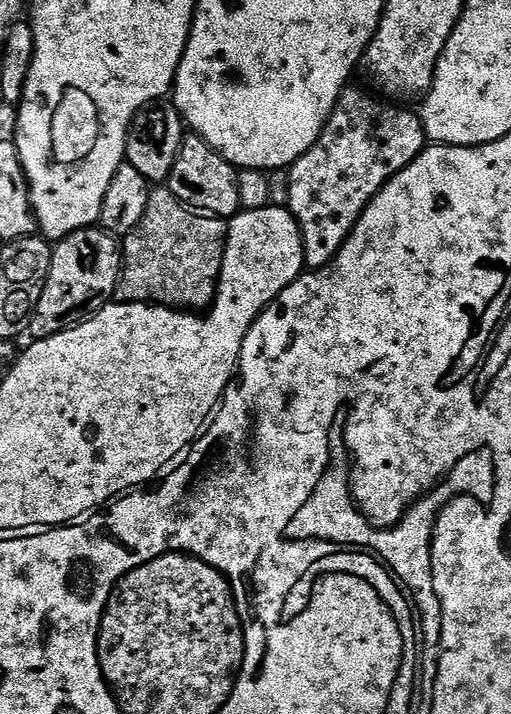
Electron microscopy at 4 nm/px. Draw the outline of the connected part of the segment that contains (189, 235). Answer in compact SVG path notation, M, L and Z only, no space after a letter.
M166 186L153 187L148 194L142 222L138 222L129 236L123 237L120 284L116 288L115 299L125 304L165 304L173 310L211 309L228 245L228 225L227 219L189 208Z

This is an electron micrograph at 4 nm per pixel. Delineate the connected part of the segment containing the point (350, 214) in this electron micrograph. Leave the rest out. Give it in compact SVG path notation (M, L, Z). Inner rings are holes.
M355 86L345 88L314 146L310 146L310 150L306 150L306 154L299 156L287 169L286 207L300 227L300 237L304 243L304 262L309 269L327 268L332 263L370 201L384 189L384 184L390 178L394 178L394 174L414 162L416 155L426 147L423 119L417 113L415 116L414 113L407 112L404 109L407 107L380 100L367 96L362 89Z

